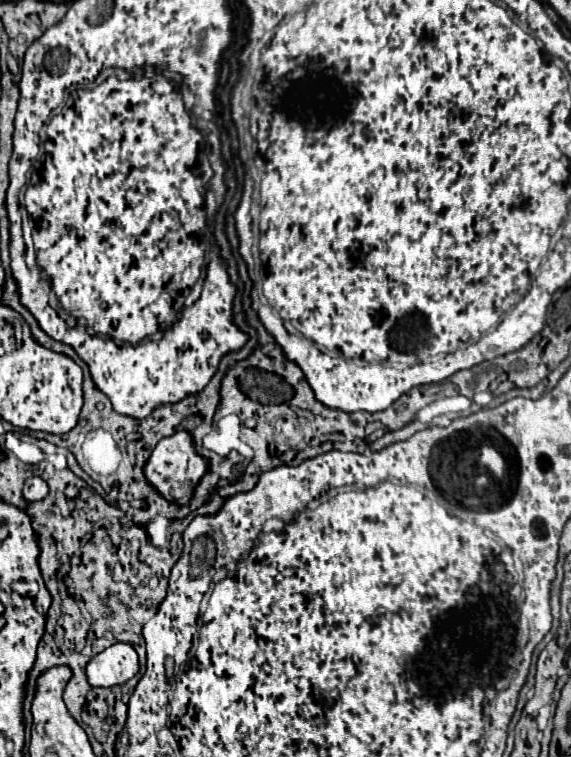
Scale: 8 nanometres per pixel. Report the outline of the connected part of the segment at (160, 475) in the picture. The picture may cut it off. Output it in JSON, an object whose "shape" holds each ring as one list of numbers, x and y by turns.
{"shape":[[175,432,173,436,161,440,153,450,153,456,149,458,149,466,145,468,145,476,149,484,153,484,161,496,177,504,189,502,189,496,193,496,193,488,197,486,197,480,201,480,205,472,207,472,207,460,195,452,193,440,187,432]]}

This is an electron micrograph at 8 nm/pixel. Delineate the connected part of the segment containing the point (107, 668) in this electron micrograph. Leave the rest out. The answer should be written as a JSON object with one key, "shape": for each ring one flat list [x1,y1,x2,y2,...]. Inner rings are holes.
{"shape":[[113,644,93,656,85,670,92,687,111,688,117,684,125,684,139,670,137,652,131,644]]}

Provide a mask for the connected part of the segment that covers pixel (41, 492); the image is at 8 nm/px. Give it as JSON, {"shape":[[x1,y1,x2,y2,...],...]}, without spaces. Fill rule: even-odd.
{"shape":[[35,475,31,476,31,478,27,478,22,491,24,499,30,502,39,502,39,500,43,500,48,493,49,488,47,483,43,478]]}

